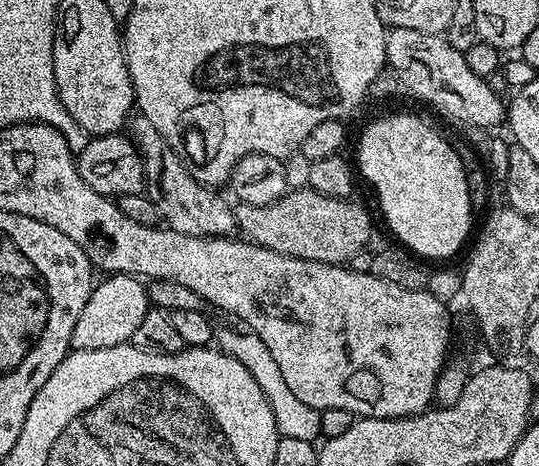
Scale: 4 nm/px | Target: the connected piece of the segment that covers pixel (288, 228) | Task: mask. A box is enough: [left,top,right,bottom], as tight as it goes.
[233,189,373,264]

